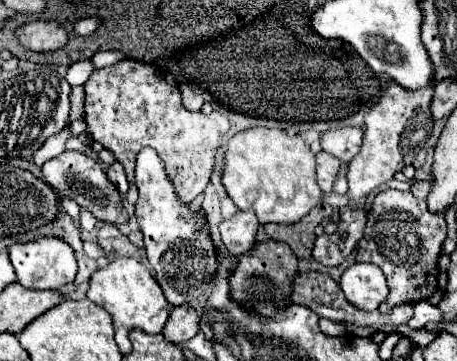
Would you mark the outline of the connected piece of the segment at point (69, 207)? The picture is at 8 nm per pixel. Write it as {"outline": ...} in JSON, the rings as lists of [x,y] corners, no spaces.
{"outline":[[[65,197],[62,199],[61,204],[63,208],[65,209],[65,211],[67,211],[67,213],[73,219],[73,223],[75,223],[75,226],[79,227],[80,226],[80,216],[79,216],[80,210],[76,202],[70,198]]]}

